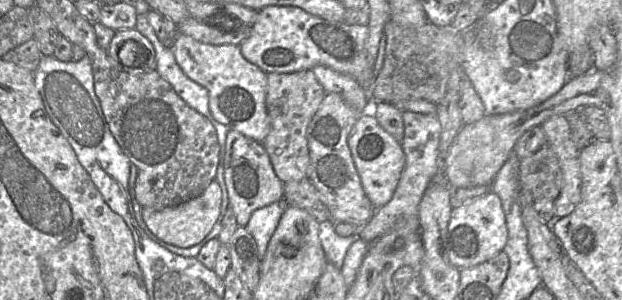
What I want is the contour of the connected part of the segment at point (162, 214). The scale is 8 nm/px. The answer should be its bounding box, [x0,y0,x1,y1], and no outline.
[142,179,222,248]

